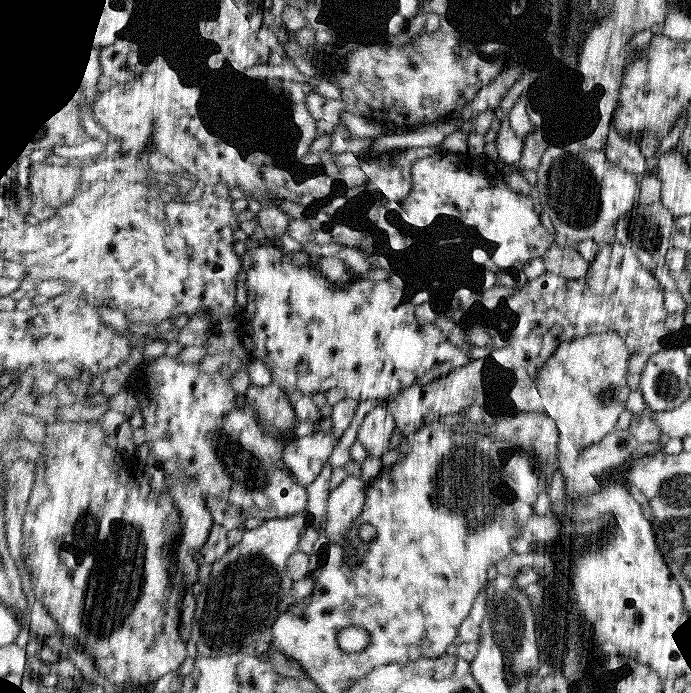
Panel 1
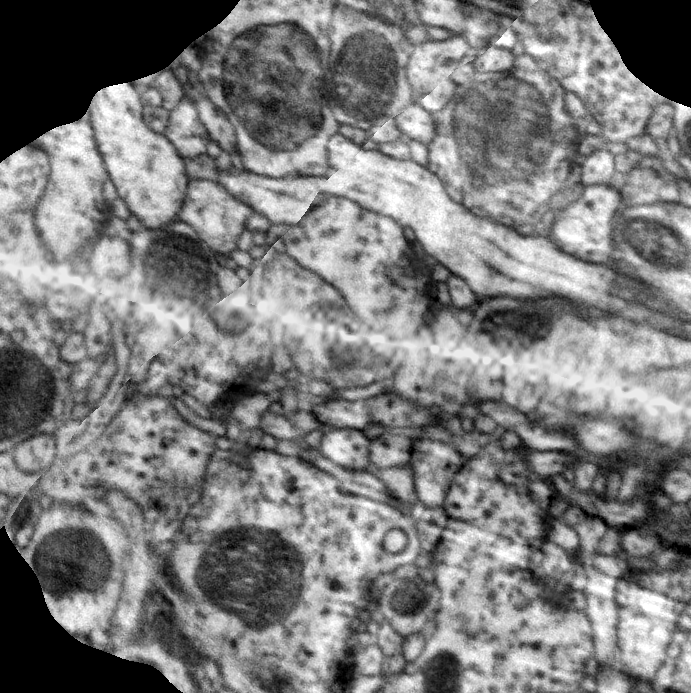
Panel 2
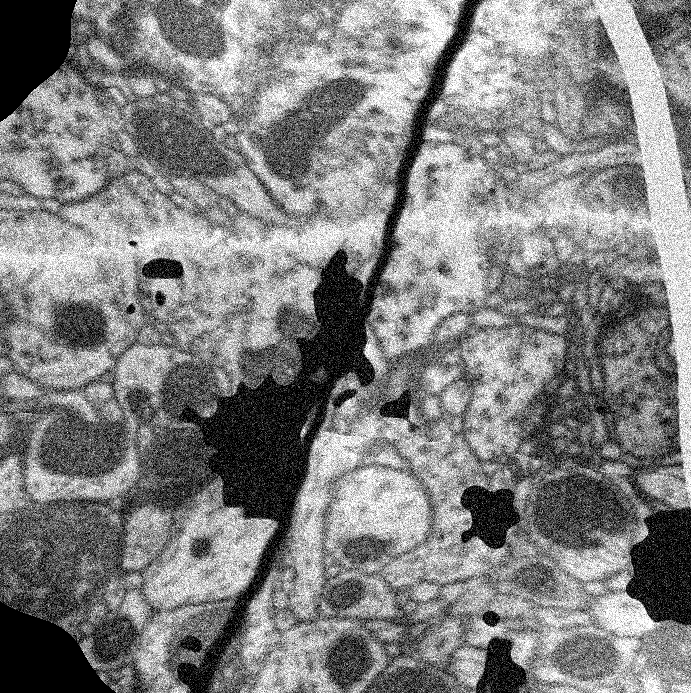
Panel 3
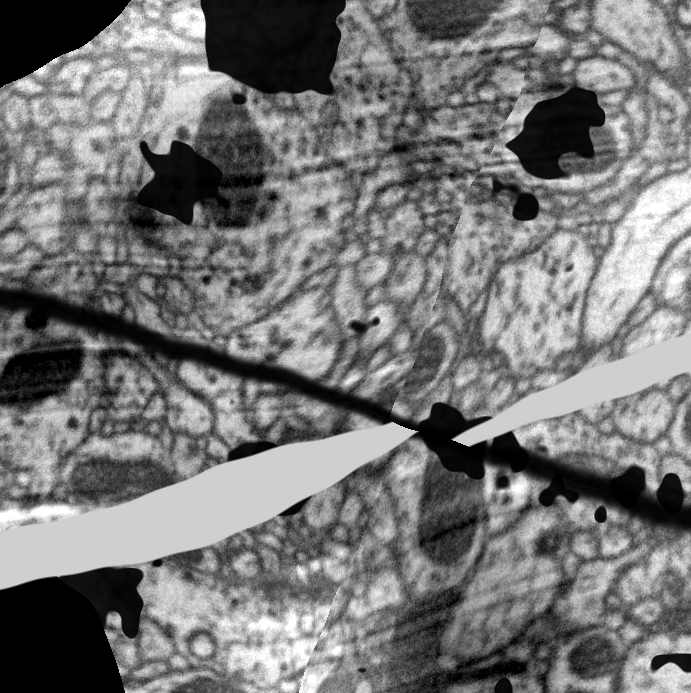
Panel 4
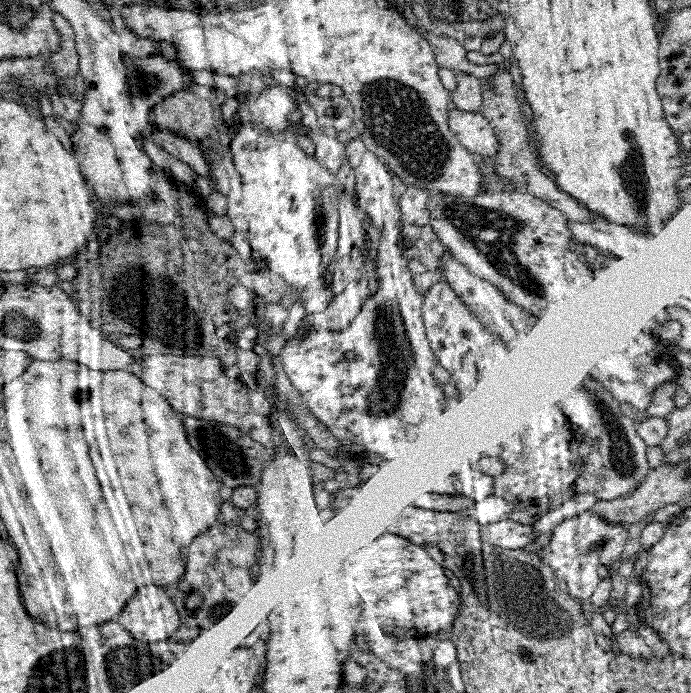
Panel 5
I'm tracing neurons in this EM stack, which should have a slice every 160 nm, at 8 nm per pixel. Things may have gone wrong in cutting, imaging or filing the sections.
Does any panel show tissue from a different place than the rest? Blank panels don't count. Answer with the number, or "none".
5

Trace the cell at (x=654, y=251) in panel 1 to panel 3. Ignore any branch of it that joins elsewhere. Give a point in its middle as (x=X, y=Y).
(x=538, y=582)

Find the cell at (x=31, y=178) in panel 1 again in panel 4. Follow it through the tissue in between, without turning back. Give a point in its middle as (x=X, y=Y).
(x=190, y=17)

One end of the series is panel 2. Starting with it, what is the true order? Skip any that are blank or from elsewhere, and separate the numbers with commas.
2, 4, 1, 3

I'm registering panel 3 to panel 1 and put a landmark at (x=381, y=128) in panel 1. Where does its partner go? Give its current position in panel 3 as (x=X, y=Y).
(x=589, y=314)

